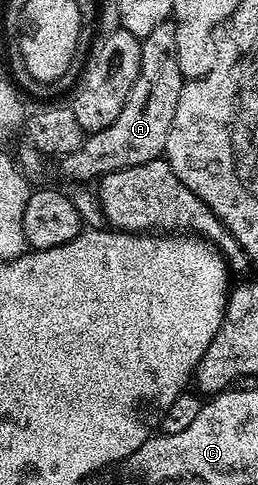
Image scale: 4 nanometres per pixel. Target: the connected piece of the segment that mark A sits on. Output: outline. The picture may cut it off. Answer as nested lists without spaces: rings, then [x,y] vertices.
[[[161,22],[141,41],[141,71],[121,115],[101,131],[84,136],[81,147],[58,162],[59,169],[71,183],[95,183],[106,173],[121,171],[125,167],[137,167],[141,163],[160,160],[164,156],[169,139],[169,127],[173,127],[173,115],[177,111],[177,99],[185,78],[177,63],[177,42],[174,38],[175,22]]]

